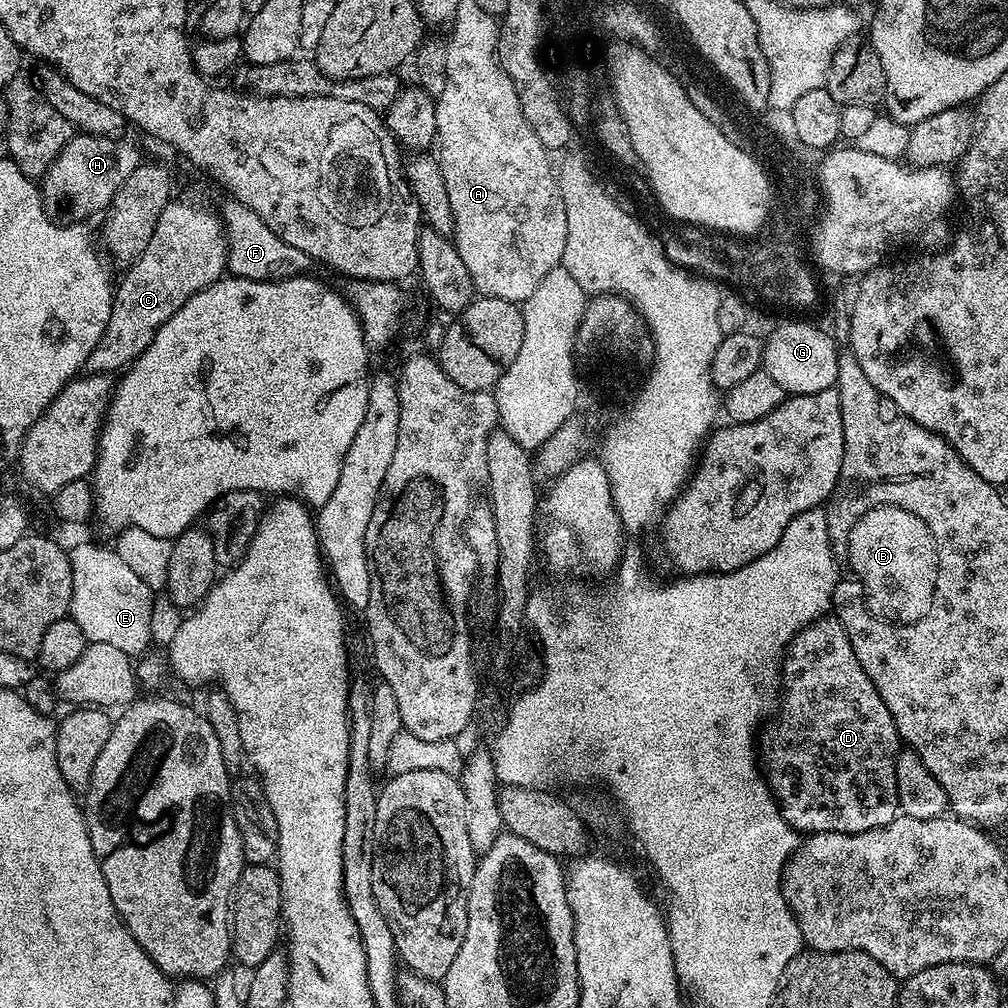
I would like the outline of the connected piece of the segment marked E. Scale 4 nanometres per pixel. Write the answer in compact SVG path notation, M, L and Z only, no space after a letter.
M76 544L70 548L70 555L74 578L70 618L82 626L82 634L88 641L113 645L131 658L143 657L152 640L153 590L111 547Z

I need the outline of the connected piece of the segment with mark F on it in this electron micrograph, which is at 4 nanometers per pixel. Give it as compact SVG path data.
M231 198L226 202L222 219L228 241L227 271L232 276L241 276L247 280L285 280L287 276L309 271L308 256L302 254L302 250L290 246L290 242L282 242L282 238L278 238L274 230L270 230L270 226L266 226L266 222L254 214L254 210Z

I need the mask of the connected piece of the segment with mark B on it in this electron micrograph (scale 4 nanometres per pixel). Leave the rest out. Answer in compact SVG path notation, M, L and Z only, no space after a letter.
M875 505L868 512L861 513L849 527L848 546L846 549L846 560L849 560L851 568L854 570L858 582L863 586L865 604L870 610L872 616L878 617L880 620L887 620L888 623L909 624L917 621L926 614L926 610L932 604L933 591L936 589L937 580L937 552L936 544L933 536L930 534L929 527L926 526L924 520L918 518L917 515L910 514L909 511L902 510L900 507L892 505Z

